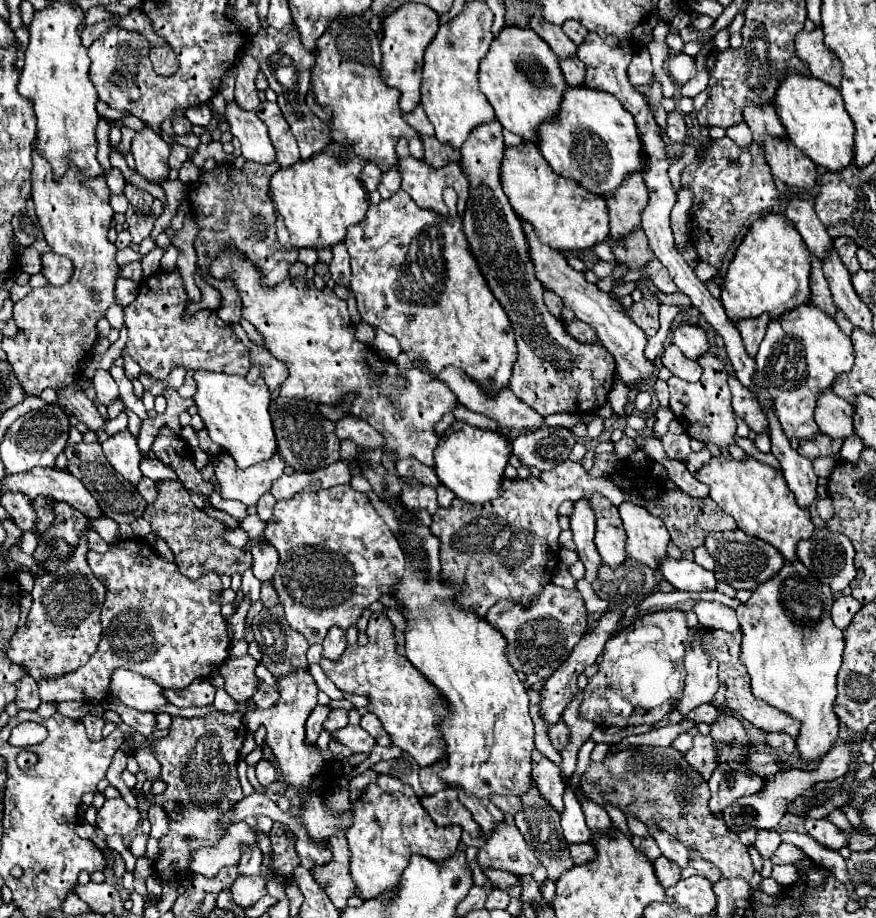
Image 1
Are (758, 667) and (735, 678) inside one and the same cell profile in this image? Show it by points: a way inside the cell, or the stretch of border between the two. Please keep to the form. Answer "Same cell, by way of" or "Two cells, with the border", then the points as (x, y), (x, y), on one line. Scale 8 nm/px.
Two cells, with the border (742, 645), (740, 648), (740, 660), (742, 666), (746, 669), (746, 674), (749, 674), (750, 690), (753, 692), (754, 698), (757, 699)

